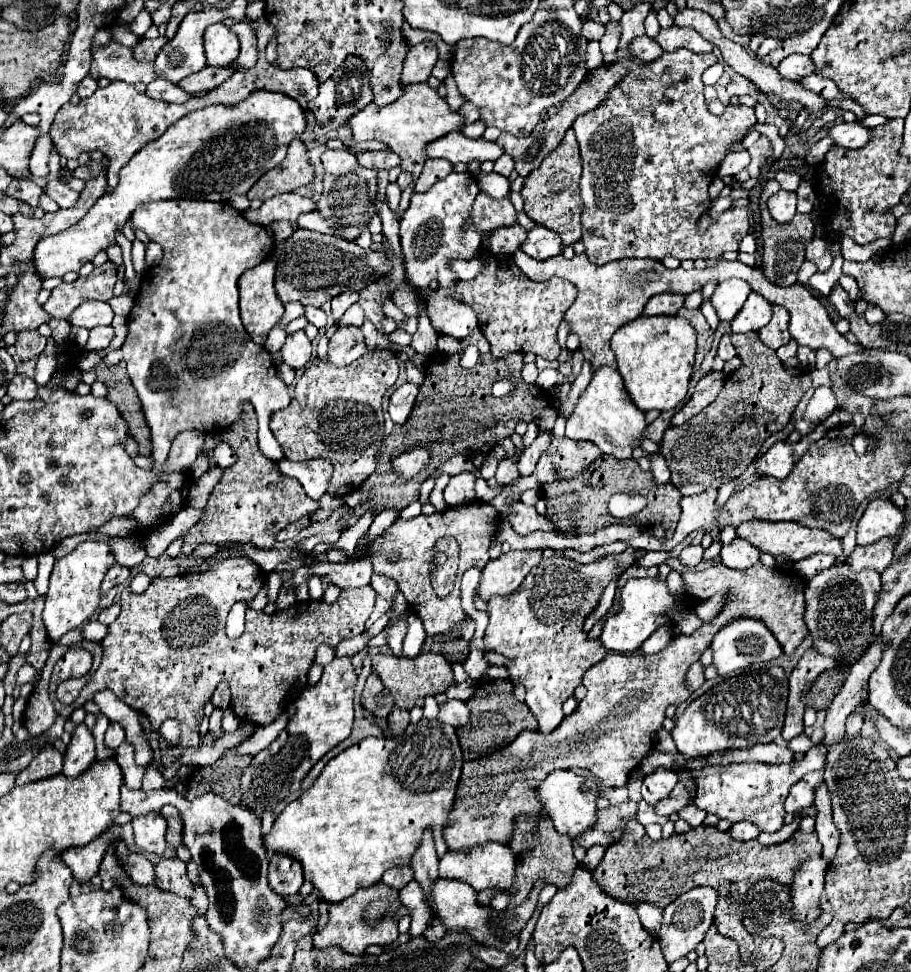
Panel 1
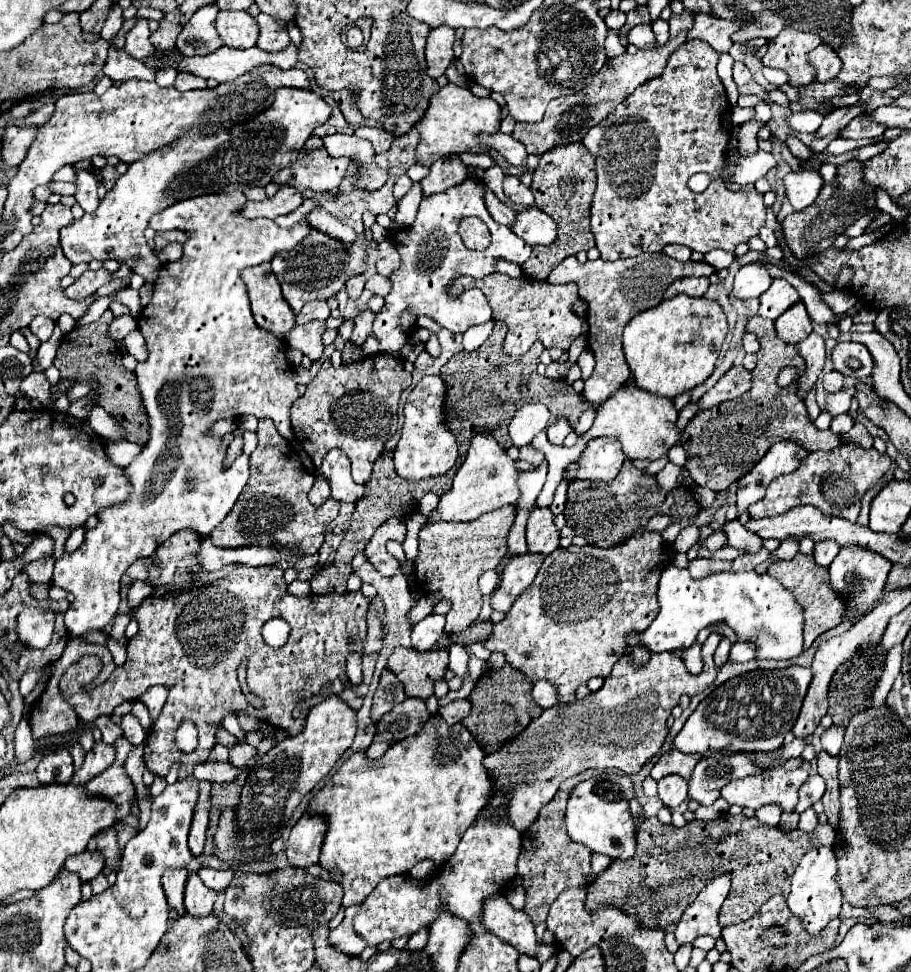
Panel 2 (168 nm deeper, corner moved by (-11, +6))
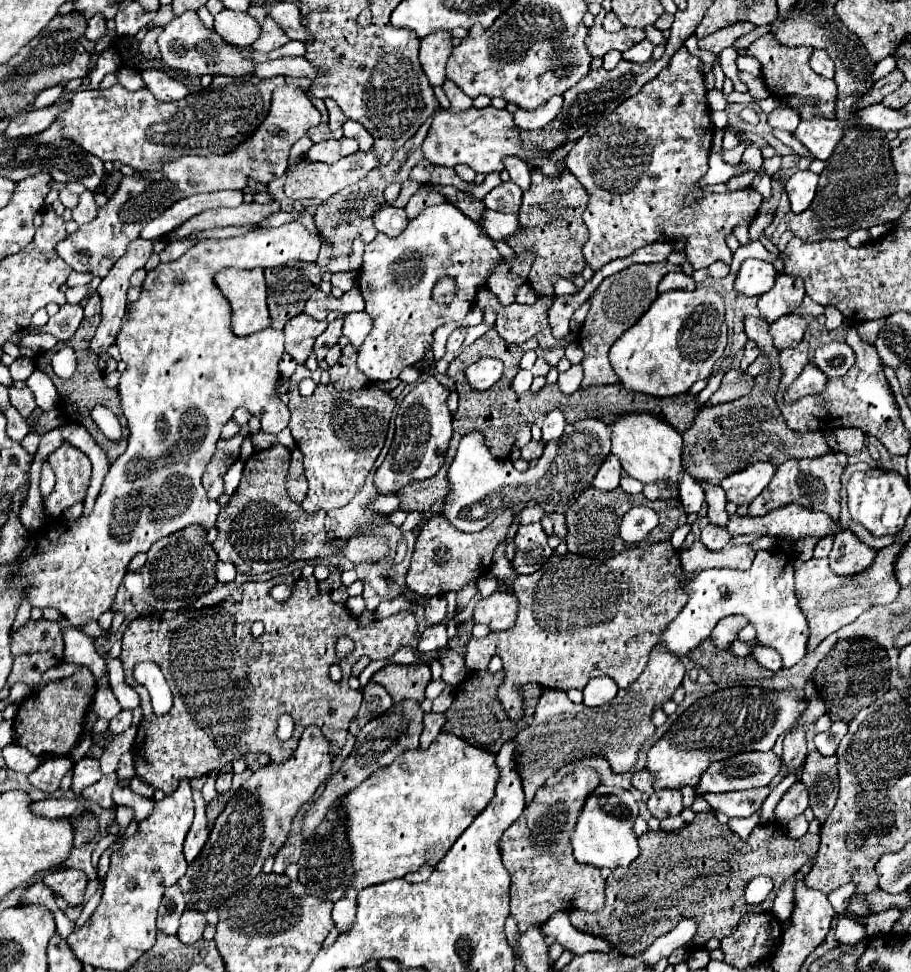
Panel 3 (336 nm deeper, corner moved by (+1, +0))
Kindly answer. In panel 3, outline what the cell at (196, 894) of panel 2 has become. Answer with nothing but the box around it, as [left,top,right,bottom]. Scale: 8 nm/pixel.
[177,910,207,946]

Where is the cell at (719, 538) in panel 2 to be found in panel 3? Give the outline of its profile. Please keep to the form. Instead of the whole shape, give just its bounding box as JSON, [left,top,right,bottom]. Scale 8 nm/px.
[701,524,731,550]

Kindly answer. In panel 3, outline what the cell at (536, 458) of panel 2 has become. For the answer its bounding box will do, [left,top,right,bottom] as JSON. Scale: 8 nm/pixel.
[521,440,545,462]

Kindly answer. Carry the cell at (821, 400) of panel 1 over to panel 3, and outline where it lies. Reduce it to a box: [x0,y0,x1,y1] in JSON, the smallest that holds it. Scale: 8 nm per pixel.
[785,364,827,402]

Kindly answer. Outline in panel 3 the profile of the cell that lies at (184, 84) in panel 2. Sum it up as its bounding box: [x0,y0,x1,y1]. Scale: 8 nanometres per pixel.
[141,70,189,102]

